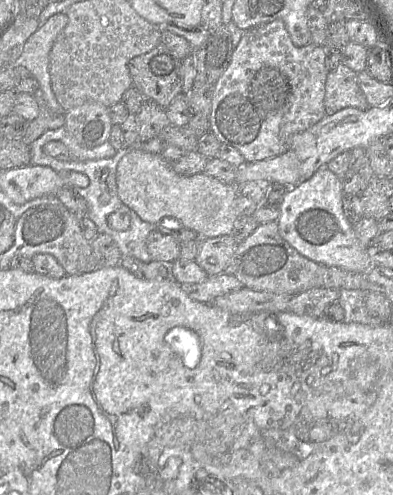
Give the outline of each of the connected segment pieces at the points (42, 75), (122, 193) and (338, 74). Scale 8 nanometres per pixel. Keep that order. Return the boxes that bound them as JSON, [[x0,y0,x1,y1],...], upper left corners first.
[[20,13,67,116],[116,148,238,239],[324,63,370,115]]

